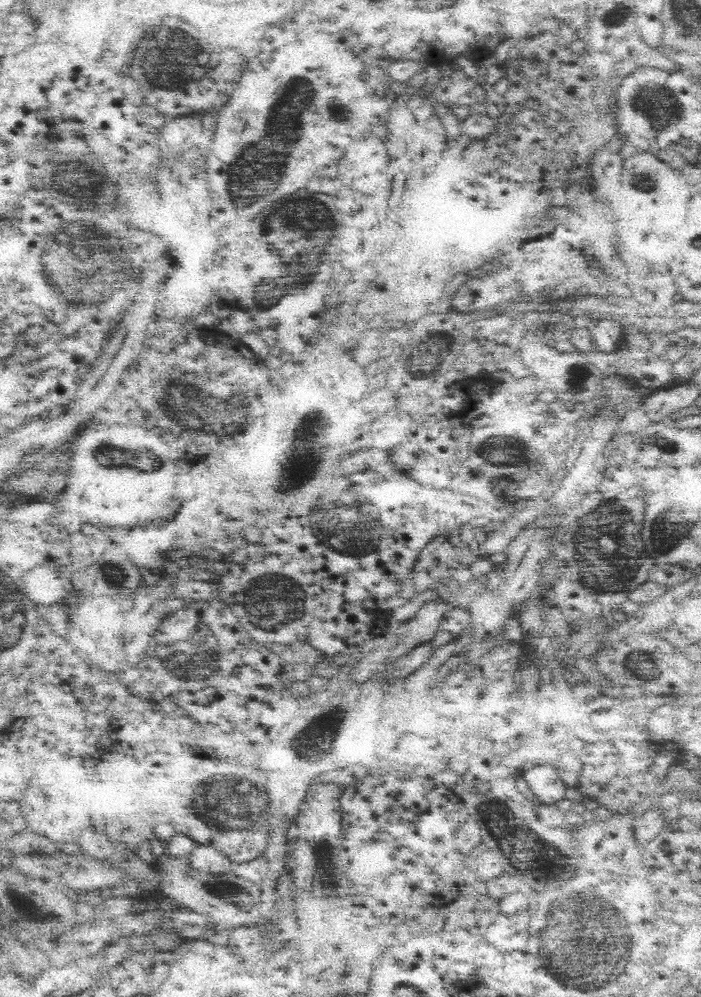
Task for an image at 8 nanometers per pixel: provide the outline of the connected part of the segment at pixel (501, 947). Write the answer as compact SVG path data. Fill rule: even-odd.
M531 912L521 915L499 914L488 927L482 942L496 947L501 953L524 951L530 937Z

